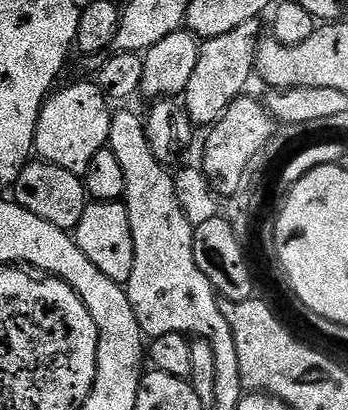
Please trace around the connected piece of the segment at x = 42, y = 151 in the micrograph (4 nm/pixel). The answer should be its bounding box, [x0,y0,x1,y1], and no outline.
[33,83,113,177]

